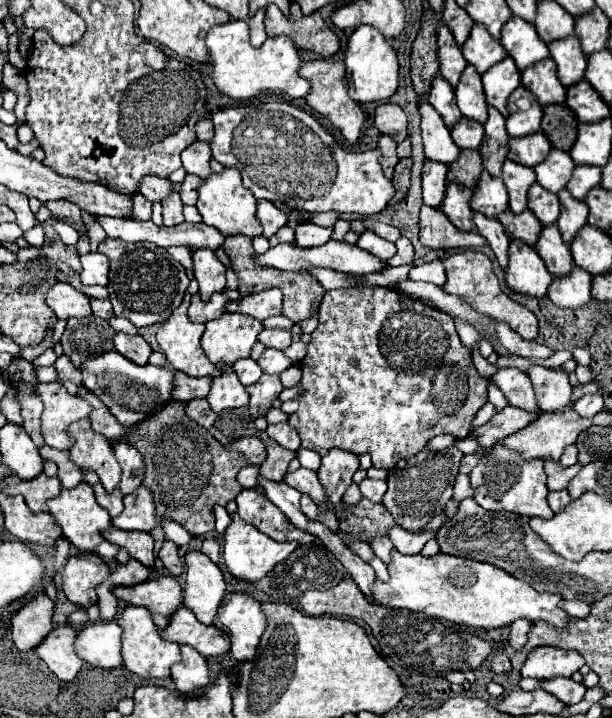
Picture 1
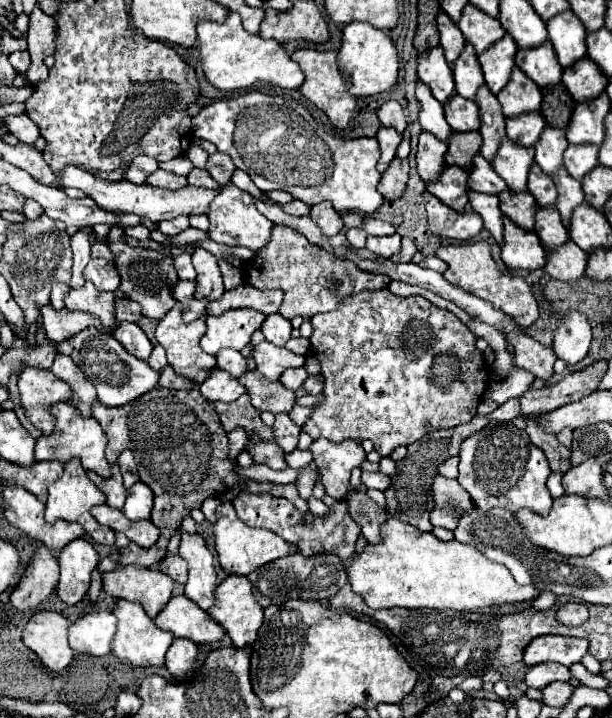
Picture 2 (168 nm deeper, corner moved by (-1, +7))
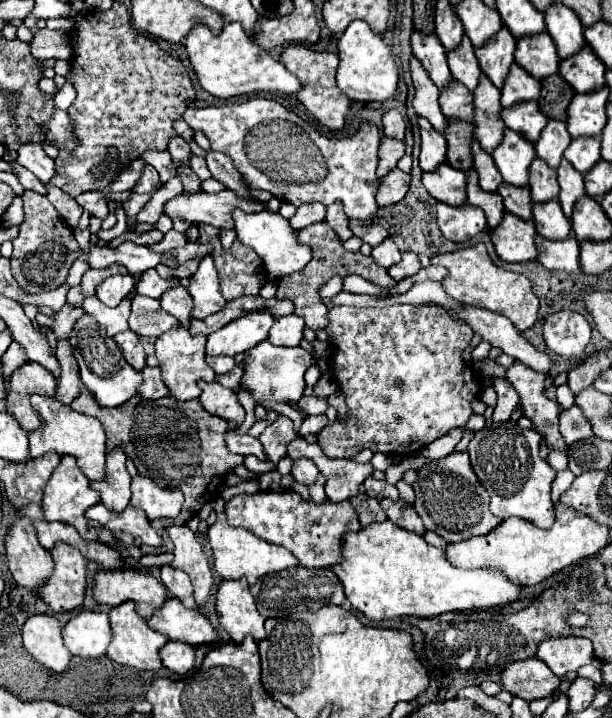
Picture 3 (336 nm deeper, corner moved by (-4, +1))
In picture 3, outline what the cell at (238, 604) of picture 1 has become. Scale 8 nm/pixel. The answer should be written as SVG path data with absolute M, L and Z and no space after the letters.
M222 581L218 585L216 613L220 625L236 643L242 643L246 635L252 635L256 641L266 637L264 617L258 613L246 581Z

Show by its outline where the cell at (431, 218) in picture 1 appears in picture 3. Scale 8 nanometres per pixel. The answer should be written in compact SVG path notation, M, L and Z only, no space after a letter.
M438 203L436 209L436 219L442 235L454 243L466 243L486 229L486 215L480 207L470 207L468 203L458 207Z

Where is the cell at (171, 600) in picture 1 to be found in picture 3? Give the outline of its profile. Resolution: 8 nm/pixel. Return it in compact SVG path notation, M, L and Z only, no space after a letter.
M100 569L94 575L94 599L96 599L98 605L114 607L114 605L120 605L124 601L134 601L136 603L136 613L140 617L148 619L154 611L158 611L162 607L166 597L168 597L166 595L166 587L158 579L154 579L148 573L136 571L136 569L116 569L116 571Z

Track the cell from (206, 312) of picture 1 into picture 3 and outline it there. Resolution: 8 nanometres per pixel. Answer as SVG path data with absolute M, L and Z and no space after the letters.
M176 285L176 287L172 287L172 291L162 295L160 297L160 307L166 313L170 313L172 317L176 317L182 327L188 329L190 313L192 313L192 299L182 285Z

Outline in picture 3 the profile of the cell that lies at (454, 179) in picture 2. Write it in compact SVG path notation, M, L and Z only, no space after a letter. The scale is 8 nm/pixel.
M448 163L438 165L430 173L424 173L422 183L428 189L428 193L442 203L454 207L466 203L466 173L450 167Z

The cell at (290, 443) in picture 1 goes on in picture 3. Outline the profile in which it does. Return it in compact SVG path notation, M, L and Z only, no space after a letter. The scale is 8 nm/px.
M278 417L272 425L268 425L264 429L264 433L258 437L266 451L266 461L276 465L286 455L286 445L294 437L296 437L294 427L292 427L290 419L286 419L286 417Z

